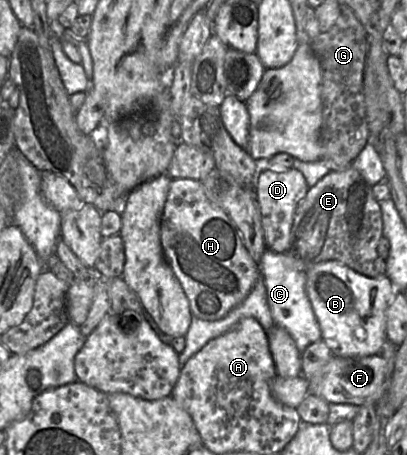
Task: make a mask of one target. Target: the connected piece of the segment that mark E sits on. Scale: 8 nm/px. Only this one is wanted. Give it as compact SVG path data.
M351 166L330 171L301 199L295 209L286 253L307 271L315 264L336 260L354 271L375 278L386 274L386 260L377 252L383 220L372 186Z

